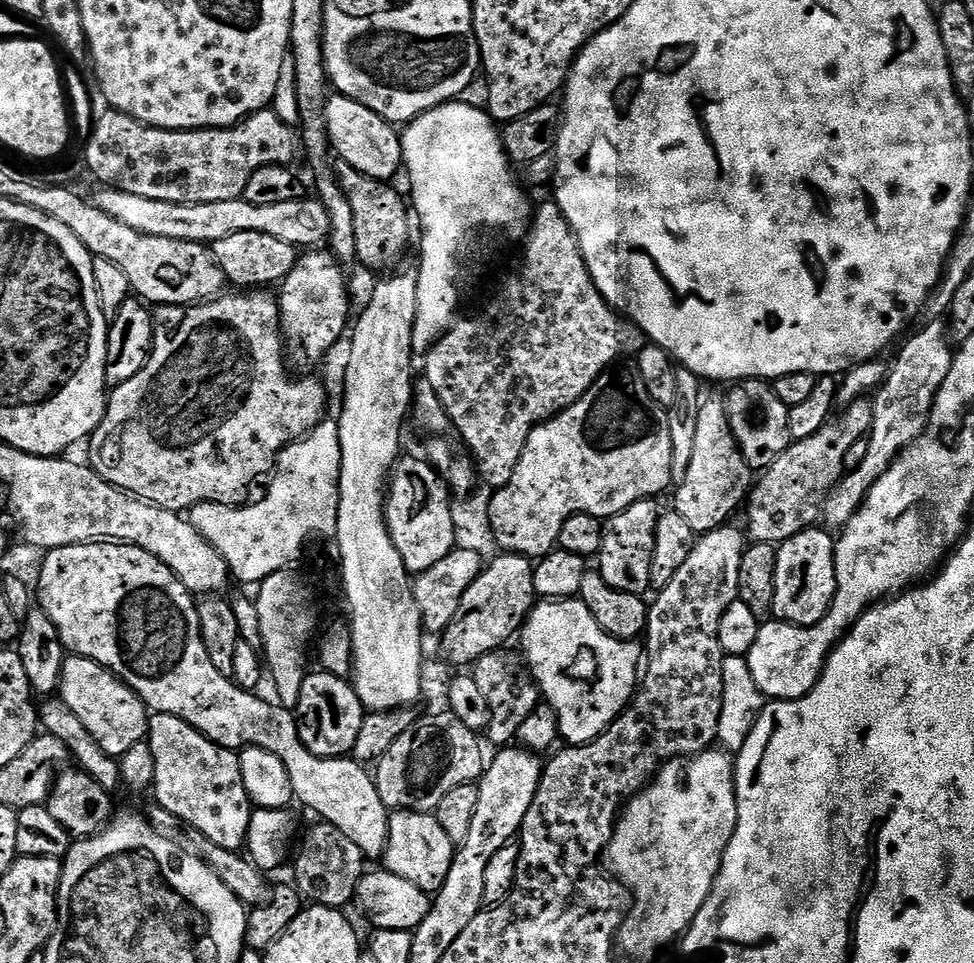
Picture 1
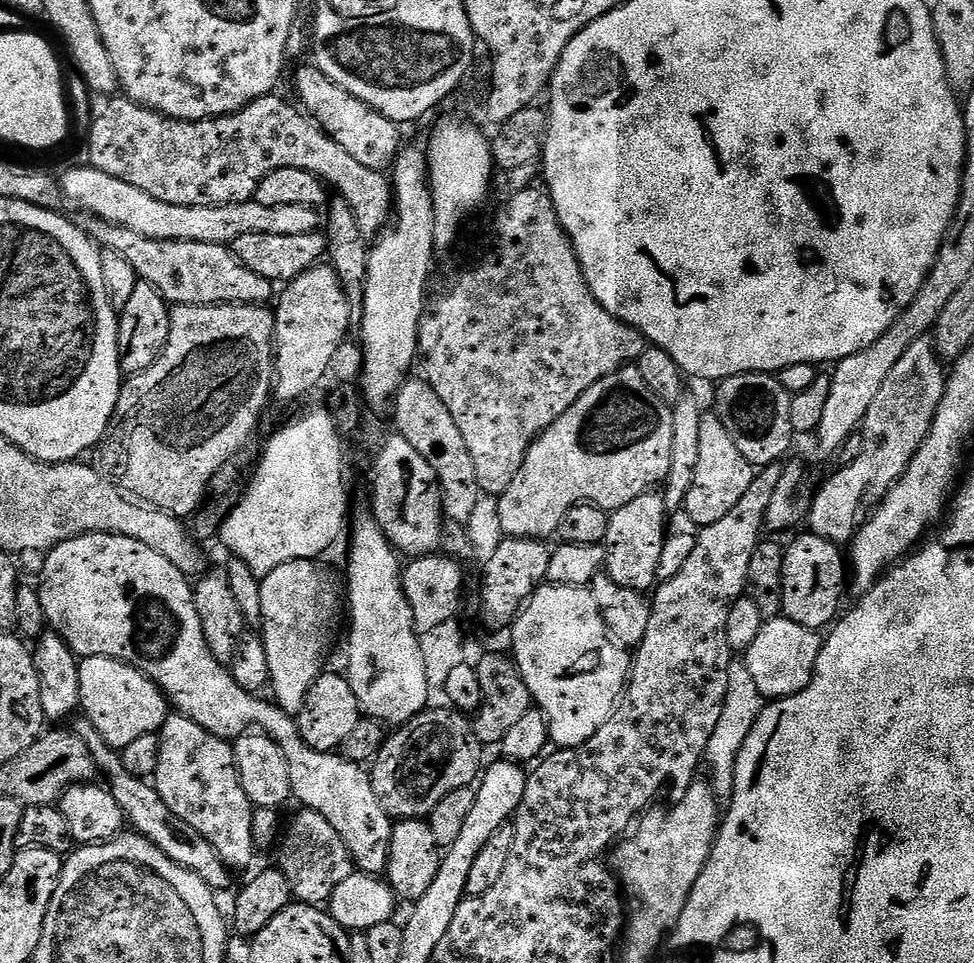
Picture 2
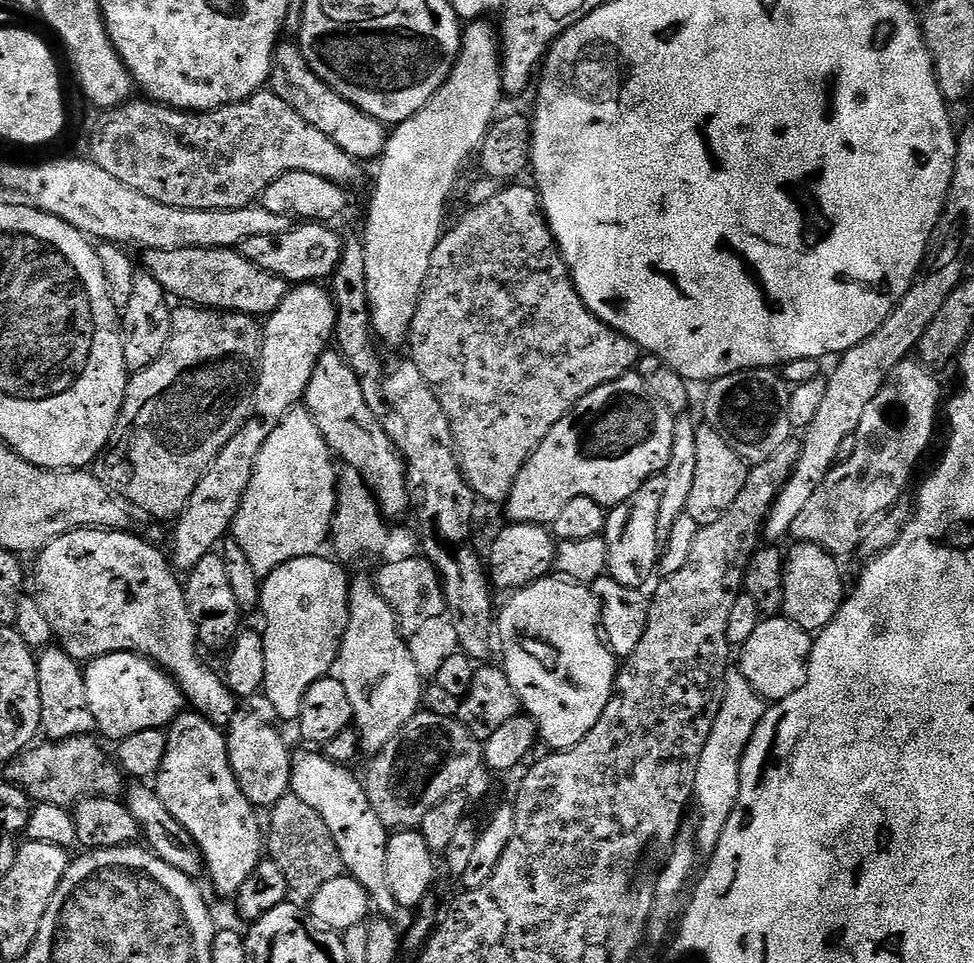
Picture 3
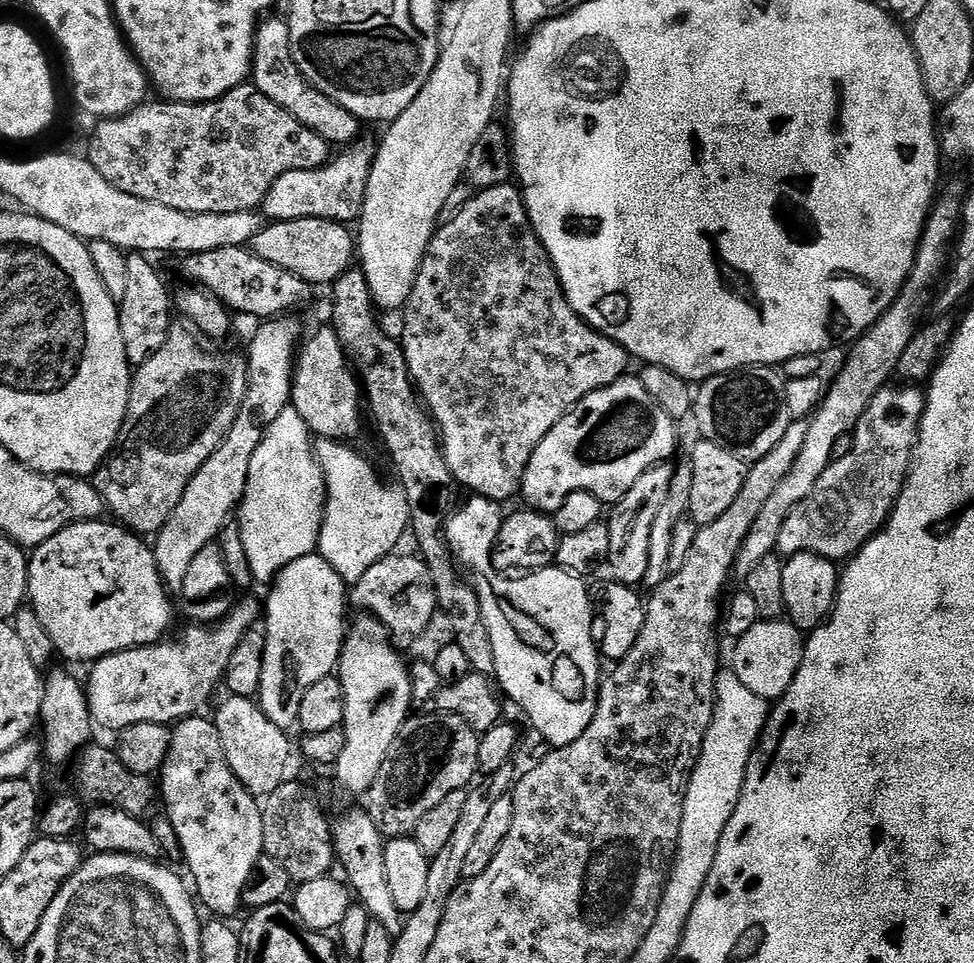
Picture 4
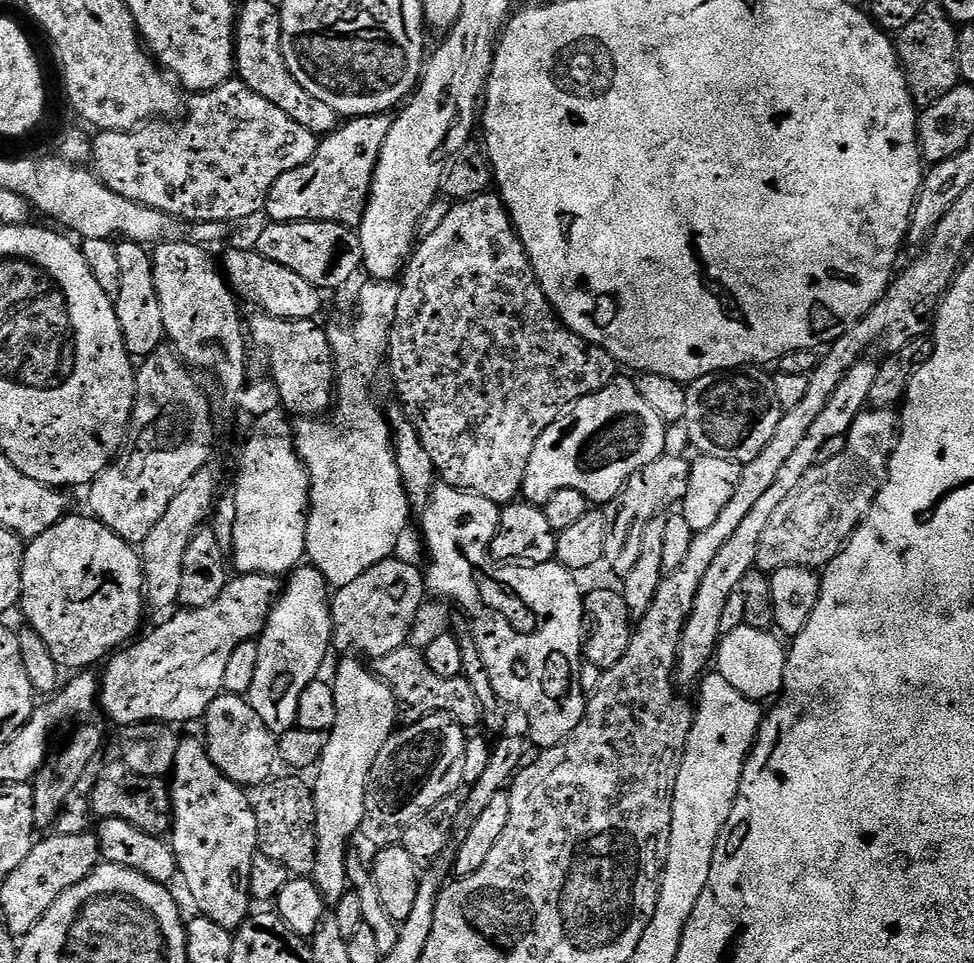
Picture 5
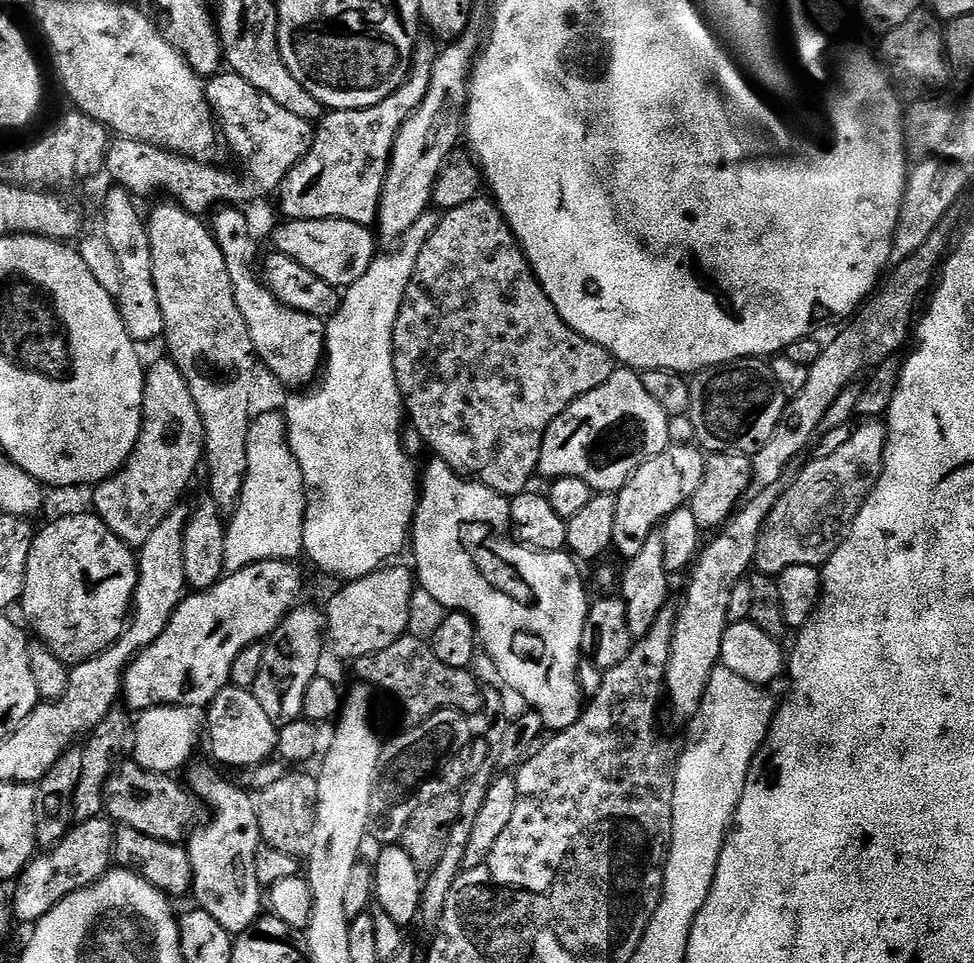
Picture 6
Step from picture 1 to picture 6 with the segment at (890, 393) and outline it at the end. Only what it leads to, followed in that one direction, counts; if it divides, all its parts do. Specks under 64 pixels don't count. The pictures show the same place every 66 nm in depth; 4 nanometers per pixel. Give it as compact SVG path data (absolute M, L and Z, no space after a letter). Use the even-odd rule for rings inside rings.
M879 419L858 424L852 428L850 442L834 450L830 458L809 459L796 481L781 491L758 538L754 568L759 575L776 578L790 566L823 566L834 554L865 498L876 487L884 465L887 427Z

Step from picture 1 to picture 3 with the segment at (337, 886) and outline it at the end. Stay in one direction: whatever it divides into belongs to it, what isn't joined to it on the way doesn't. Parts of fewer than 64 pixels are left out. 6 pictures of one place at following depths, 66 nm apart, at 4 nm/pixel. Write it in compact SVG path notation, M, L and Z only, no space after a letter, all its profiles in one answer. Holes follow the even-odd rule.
M289 794L277 802L269 816L272 817L266 820L266 856L282 869L293 901L311 901L312 895L326 886L326 882L345 875L342 854L338 854L326 822L318 818L318 810L310 810L302 798Z

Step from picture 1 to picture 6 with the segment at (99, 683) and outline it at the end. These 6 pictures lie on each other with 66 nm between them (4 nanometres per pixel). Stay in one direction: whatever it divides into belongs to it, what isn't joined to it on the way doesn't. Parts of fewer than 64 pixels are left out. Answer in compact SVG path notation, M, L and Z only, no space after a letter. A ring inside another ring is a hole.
M263 560L237 572L228 572L215 586L204 592L193 591L185 595L163 634L149 648L137 652L132 663L125 669L123 703L128 703L136 714L145 712L147 708L165 706L179 706L185 710L207 709L213 698L223 688L229 687L234 658L238 658L246 646L267 640L273 630L288 617L288 613L301 603L304 576L296 566L290 560Z

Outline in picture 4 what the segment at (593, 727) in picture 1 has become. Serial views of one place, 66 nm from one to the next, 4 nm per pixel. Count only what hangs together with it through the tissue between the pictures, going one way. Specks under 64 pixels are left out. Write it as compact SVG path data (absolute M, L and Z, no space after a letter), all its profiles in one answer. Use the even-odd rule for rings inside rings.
M473 495L471 499L469 504L462 505L457 512L455 509L447 517L444 537L457 561L476 575L474 587L482 606L486 634L490 634L490 646L494 650L495 683L505 697L508 695L528 715L541 741L553 748L570 746L570 742L582 738L582 730L590 726L600 697L602 656L598 651L597 637L592 637L593 597L592 600L588 597L588 588L580 581L583 579L577 573L568 572L559 566L537 568L535 572L523 574L505 574L495 568L492 564L493 545L490 543L488 524L497 523L501 505L485 496Z

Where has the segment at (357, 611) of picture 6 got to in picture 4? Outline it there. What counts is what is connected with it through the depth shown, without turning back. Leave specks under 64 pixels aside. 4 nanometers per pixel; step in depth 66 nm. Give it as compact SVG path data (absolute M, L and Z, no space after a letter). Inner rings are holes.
M416 554L413 556L400 555L387 556L374 566L370 566L370 570L362 574L360 581L351 585L350 604L353 609L355 607L364 608L360 610L375 616L384 625L393 648L408 650L414 640L433 623L438 609L436 591L423 559Z

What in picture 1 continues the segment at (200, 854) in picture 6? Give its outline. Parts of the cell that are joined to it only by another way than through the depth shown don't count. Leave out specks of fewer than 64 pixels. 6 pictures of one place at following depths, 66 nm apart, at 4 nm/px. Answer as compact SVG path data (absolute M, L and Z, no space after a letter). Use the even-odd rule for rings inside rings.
M157 712L149 719L146 742L154 754L155 803L170 810L181 824L202 830L210 842L231 852L240 852L248 837L254 805L242 782L239 755L233 749L218 746L182 718L165 712Z

